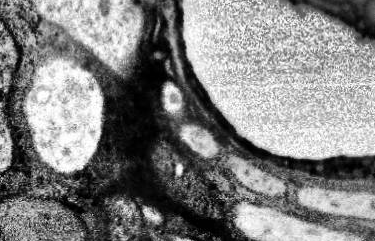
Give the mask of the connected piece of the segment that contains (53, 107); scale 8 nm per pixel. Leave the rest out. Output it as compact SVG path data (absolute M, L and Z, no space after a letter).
M48 56L34 66L34 76L22 98L22 114L38 160L50 170L74 176L86 170L98 154L106 128L106 94L96 74L70 56Z

